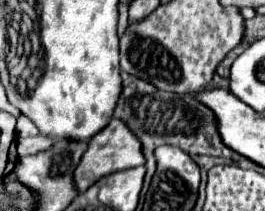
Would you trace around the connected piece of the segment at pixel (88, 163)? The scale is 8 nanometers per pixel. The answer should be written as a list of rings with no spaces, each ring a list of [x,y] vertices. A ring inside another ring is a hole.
[[[112,118],[110,124],[100,132],[96,134],[90,142],[88,142],[88,150],[84,152],[82,156],[82,162],[78,164],[76,168],[76,188],[78,192],[84,192],[88,190],[98,178],[102,176],[108,176],[108,174],[114,174],[114,172],[120,172],[120,170],[126,170],[126,168],[136,168],[136,166],[142,166],[146,162],[144,154],[142,154],[142,144],[140,140],[134,136],[134,132],[126,126],[126,122],[118,120],[118,118]]]

